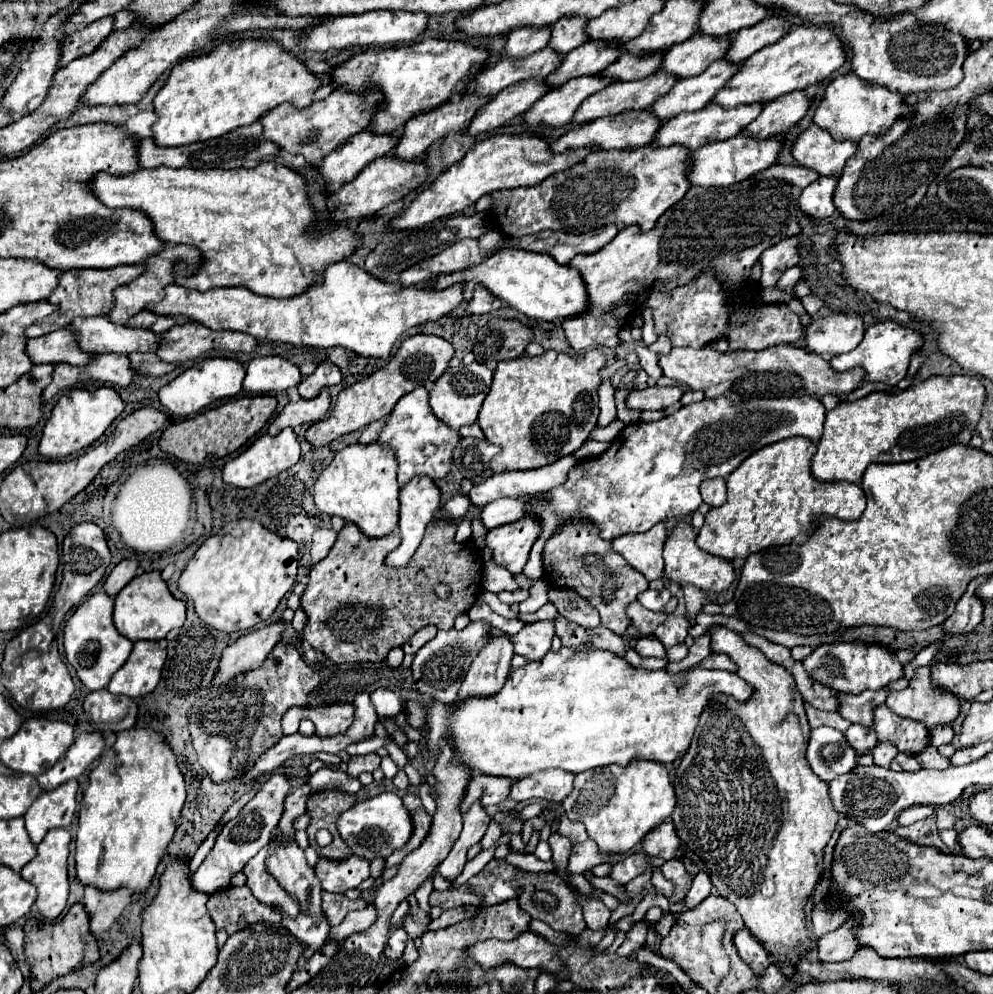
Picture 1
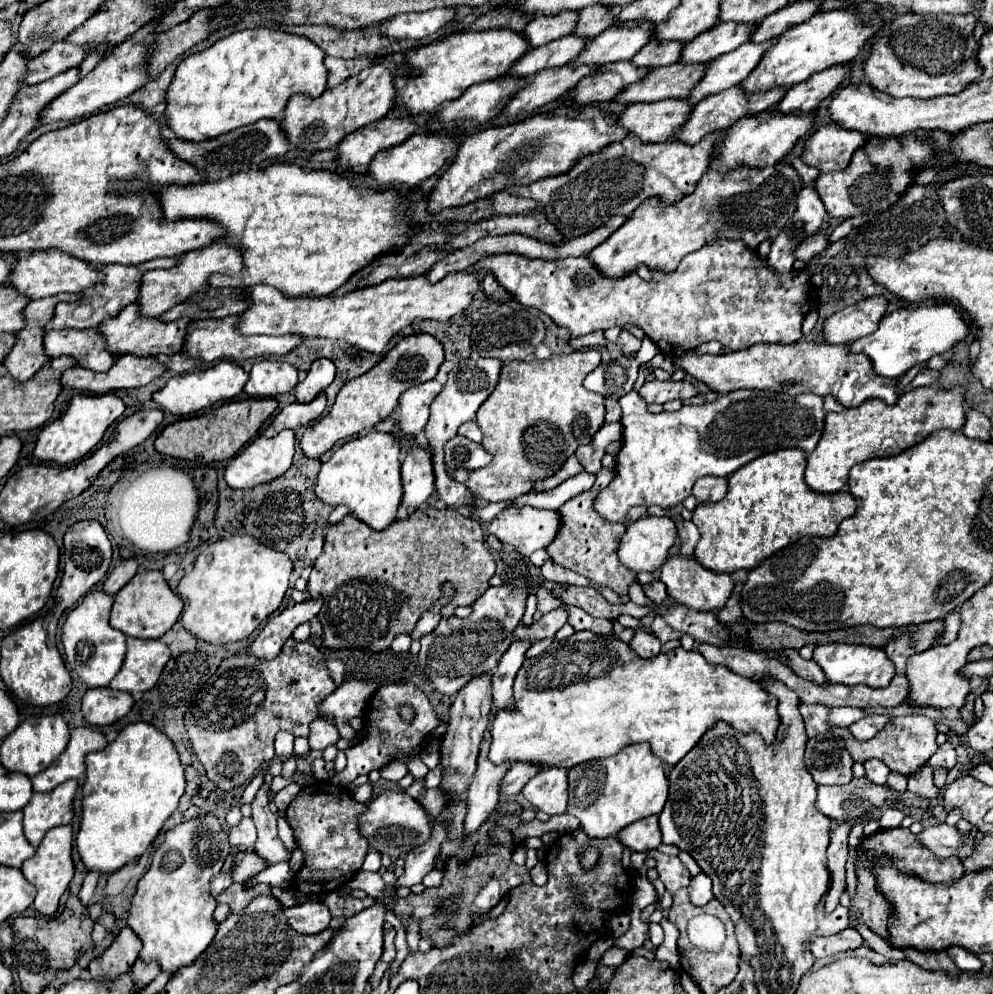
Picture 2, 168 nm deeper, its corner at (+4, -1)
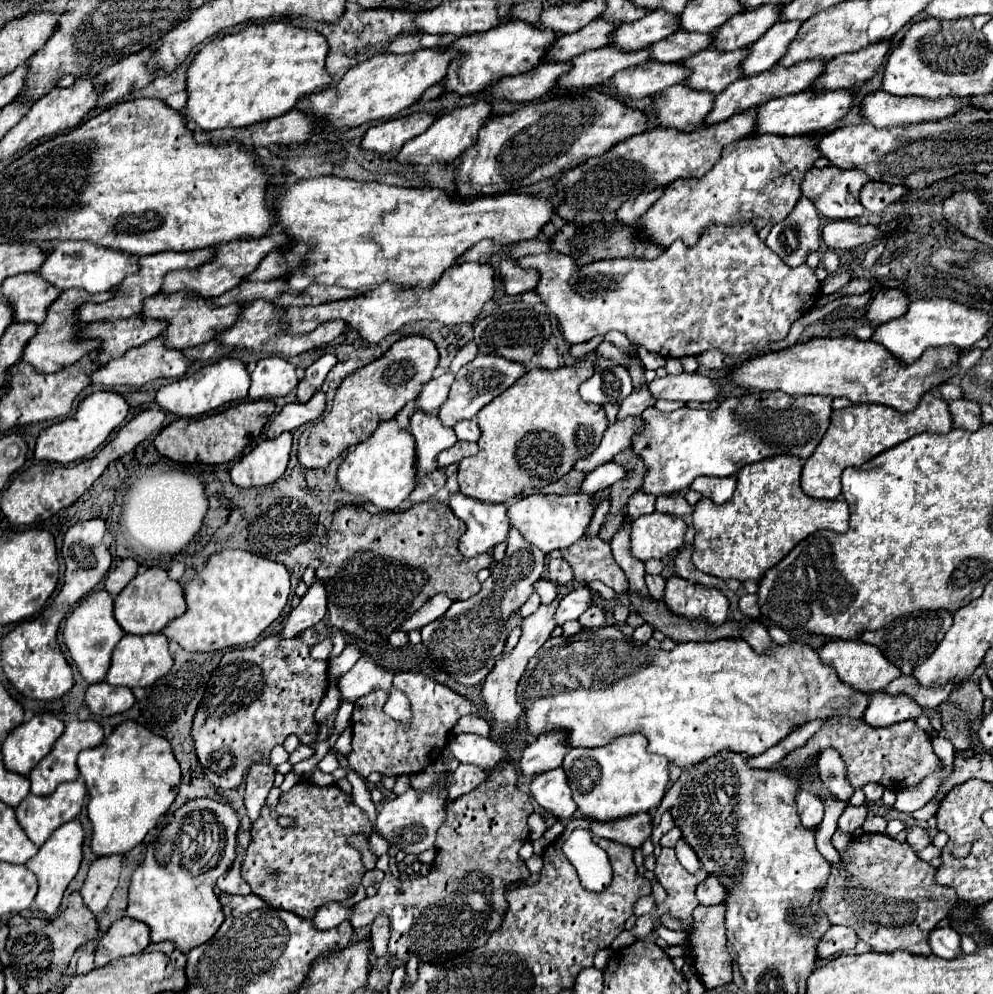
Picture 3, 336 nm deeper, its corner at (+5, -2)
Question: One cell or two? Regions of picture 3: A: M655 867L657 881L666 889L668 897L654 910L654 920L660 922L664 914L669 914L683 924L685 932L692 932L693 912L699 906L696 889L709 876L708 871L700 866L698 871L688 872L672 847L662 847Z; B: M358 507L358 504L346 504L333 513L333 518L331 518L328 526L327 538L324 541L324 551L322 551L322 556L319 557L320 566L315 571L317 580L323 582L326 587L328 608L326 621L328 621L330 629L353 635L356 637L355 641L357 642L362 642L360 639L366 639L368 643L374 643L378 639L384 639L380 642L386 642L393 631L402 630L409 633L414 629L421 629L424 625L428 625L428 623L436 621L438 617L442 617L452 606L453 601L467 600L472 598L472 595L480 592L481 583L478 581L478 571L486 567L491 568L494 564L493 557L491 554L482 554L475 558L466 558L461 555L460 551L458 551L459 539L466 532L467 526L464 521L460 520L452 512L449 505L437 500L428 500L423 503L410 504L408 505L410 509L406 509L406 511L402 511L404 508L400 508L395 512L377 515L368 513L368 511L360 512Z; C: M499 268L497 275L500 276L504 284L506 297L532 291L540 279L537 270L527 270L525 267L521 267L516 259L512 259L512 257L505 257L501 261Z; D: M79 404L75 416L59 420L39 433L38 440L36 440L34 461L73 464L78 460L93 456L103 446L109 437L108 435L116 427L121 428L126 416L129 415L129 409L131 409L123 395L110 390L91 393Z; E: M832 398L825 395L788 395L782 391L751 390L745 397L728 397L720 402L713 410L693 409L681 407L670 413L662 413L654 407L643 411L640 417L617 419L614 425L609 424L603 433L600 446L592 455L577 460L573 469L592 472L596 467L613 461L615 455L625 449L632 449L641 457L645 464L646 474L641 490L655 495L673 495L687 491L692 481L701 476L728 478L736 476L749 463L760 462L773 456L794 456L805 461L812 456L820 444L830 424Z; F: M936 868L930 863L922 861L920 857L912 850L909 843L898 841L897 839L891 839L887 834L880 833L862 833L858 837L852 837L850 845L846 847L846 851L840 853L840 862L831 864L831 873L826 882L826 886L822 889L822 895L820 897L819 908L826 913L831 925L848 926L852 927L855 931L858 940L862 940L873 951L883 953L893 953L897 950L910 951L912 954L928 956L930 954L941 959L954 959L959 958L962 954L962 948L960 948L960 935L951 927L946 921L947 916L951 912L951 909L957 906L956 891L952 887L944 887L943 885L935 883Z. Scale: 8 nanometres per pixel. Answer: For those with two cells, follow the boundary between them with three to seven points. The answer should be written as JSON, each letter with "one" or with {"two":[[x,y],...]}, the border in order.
{"A":"one","B":{"two":[[453,600],[445,592],[437,592],[430,596],[399,629]]},"C":"one","D":"one","E":{"two":[[640,417],[644,427],[633,438],[631,447]]},"F":{"two":[[944,922],[936,925],[927,935],[927,944],[931,953]]}}

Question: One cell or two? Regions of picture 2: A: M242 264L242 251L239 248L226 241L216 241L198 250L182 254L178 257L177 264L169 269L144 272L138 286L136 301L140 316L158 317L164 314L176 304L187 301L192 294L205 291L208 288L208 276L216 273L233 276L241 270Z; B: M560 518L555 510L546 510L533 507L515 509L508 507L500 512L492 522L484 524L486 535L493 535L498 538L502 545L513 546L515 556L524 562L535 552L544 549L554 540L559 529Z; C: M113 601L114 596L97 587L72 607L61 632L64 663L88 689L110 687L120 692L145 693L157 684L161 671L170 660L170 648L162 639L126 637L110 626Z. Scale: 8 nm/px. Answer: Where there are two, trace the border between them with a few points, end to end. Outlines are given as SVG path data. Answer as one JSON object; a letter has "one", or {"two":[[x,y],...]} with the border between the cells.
{"A":"one","B":"one","C":{"two":[[126,637],[124,659],[108,683],[109,686]]}}

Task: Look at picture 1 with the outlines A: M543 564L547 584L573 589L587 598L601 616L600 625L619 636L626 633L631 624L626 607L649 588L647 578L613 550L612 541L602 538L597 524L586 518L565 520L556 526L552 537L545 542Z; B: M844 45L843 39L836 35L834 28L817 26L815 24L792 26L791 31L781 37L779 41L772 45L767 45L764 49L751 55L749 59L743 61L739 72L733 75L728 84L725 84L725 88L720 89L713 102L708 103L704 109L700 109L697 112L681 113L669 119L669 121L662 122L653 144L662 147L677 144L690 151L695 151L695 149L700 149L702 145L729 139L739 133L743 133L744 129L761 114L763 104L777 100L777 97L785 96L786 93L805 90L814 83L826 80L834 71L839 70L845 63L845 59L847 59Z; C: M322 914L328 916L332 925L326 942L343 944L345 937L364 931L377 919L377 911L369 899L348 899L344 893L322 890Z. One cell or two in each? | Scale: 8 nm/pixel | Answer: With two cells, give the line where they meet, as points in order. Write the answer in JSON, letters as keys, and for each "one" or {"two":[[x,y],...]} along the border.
{"A":"one","B":{"two":[[713,102],[725,108],[735,107],[738,104],[762,104]]},"C":{"two":[[369,900],[364,907],[351,910],[339,923],[332,926]]}}

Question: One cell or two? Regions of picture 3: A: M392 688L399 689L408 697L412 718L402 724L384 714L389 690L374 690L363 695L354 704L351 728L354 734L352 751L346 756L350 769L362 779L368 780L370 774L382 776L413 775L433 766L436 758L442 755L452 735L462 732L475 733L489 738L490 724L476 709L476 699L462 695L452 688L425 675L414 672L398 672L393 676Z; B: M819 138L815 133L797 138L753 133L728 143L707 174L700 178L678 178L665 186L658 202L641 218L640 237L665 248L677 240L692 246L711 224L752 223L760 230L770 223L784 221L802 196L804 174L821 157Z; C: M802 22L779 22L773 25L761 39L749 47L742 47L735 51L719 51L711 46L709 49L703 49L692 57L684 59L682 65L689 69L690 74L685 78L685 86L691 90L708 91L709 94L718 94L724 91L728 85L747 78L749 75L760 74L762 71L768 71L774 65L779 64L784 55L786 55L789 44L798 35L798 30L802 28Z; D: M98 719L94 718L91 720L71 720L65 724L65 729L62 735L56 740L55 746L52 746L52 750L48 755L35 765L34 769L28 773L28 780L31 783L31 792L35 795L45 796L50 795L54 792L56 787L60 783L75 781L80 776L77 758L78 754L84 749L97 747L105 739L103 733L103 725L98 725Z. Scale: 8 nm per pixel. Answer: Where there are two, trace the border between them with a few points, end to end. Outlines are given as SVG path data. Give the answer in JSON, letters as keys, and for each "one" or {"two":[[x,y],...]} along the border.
{"A":{"two":[[480,714],[463,716],[453,726],[452,734]]},"B":"one","C":{"two":[[749,47],[740,61],[740,71],[745,77]]},"D":"one"}

